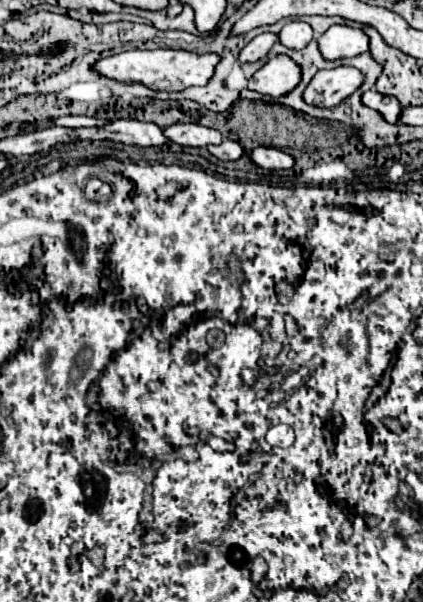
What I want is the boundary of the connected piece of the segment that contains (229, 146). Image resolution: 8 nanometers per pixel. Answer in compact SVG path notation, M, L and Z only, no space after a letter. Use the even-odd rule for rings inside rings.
M224 140L218 146L208 146L208 150L220 160L238 160L244 154L244 148L232 140Z

